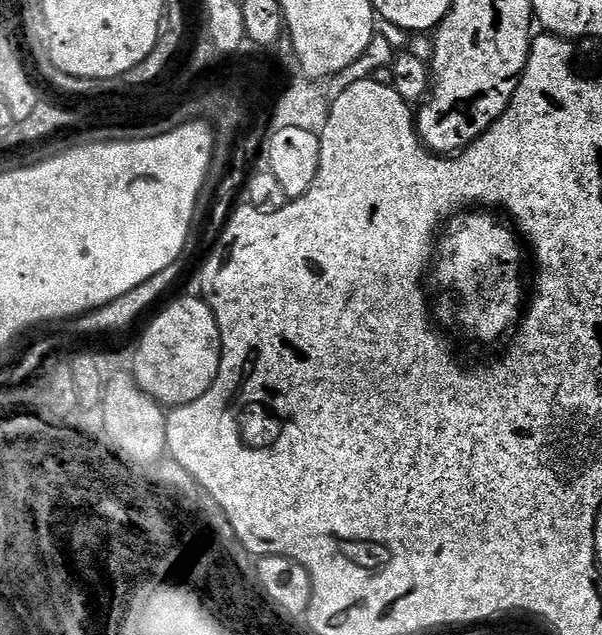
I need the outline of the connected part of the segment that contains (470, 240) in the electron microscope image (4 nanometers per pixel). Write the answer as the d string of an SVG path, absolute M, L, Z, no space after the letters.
M469 210L447 221L446 235L440 244L440 252L443 252L444 257L441 258L440 265L438 260L434 268L437 282L456 299L456 304L460 307L461 326L474 339L481 340L484 344L492 344L495 340L502 339L512 327L513 331L521 323L522 309L526 304L524 284L520 281L521 237L511 227L508 229L498 217L491 216L488 212L491 211Z

